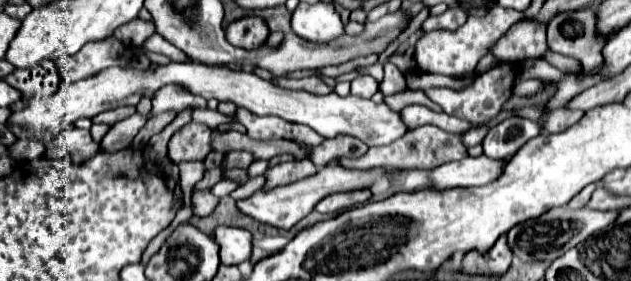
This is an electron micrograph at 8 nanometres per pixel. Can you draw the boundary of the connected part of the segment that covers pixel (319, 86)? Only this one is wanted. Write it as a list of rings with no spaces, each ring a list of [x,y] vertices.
[[[309,75],[309,77],[303,77],[303,79],[287,79],[287,77],[279,77],[279,79],[273,79],[275,83],[279,83],[281,87],[291,87],[291,89],[305,89],[305,91],[313,91],[313,93],[321,93],[325,91],[325,85],[321,81],[319,75]]]

